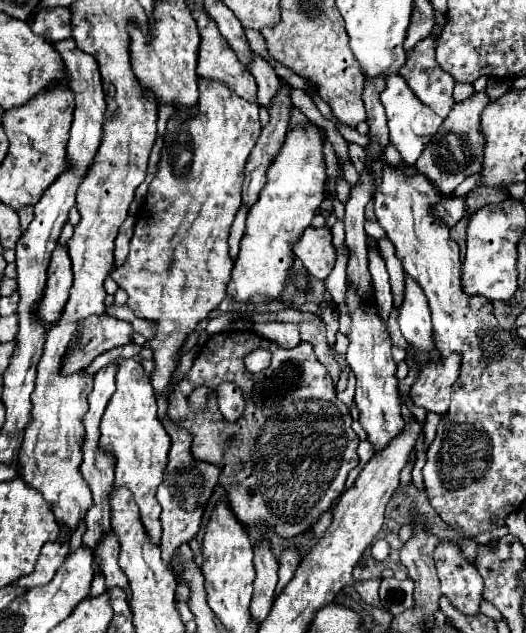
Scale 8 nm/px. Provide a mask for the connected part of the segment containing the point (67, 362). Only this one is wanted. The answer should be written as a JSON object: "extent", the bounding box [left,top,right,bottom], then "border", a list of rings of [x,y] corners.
{"extent":[61,314,133,376],"border":[[[107,314],[79,320],[79,334],[75,334],[71,348],[63,358],[61,372],[67,376],[87,368],[99,354],[131,342],[131,334],[133,326],[129,322]]]}

